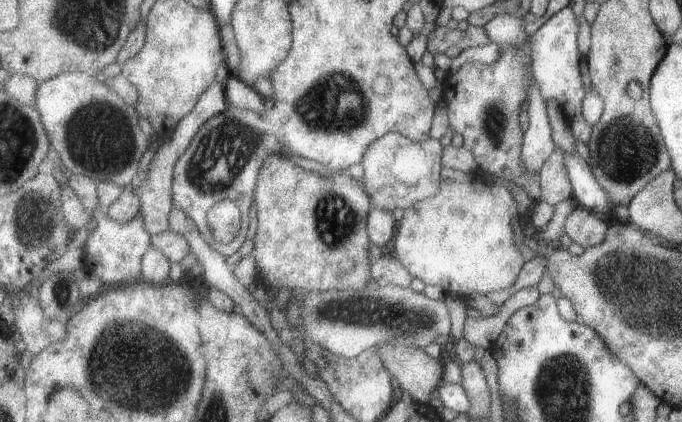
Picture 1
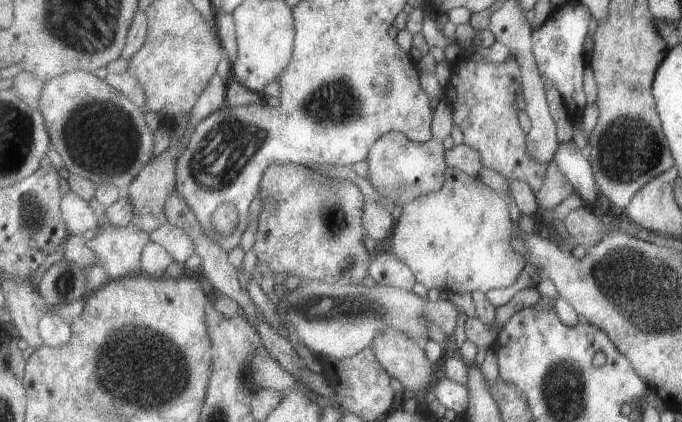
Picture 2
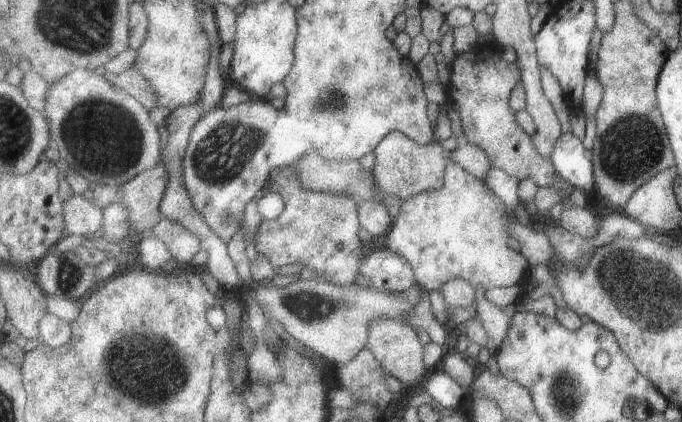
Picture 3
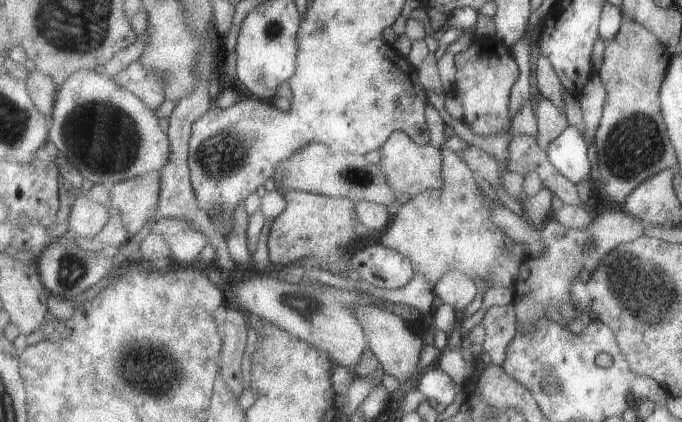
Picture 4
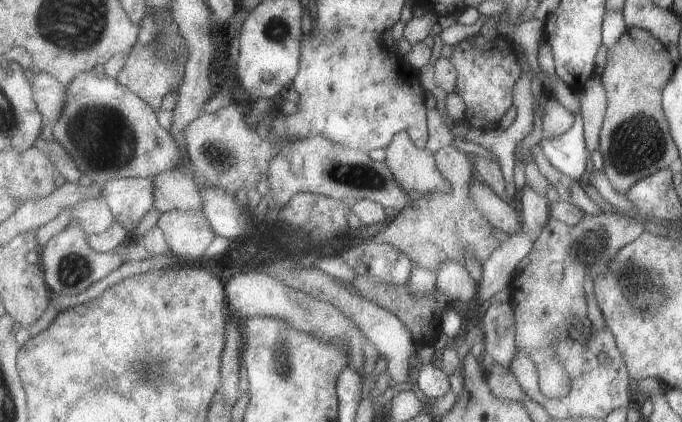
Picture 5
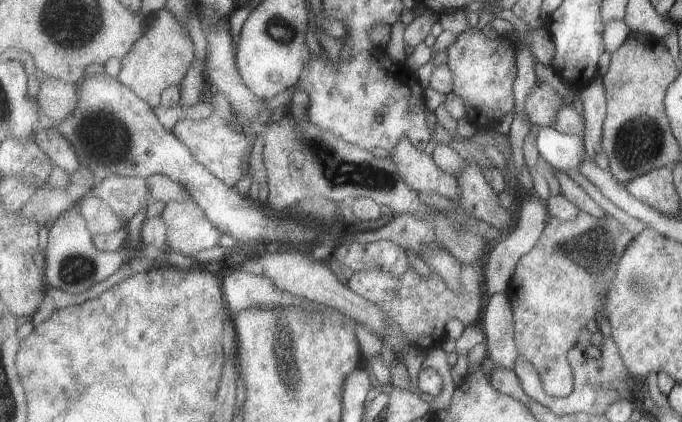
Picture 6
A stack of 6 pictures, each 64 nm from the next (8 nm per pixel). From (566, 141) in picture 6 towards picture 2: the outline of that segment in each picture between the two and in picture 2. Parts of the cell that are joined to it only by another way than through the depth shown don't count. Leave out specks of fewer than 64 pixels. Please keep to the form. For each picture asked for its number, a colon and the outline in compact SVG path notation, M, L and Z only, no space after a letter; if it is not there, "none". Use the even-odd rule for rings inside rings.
2: M573 140L569 144L557 146L553 160L557 162L559 170L573 186L573 192L581 198L581 204L589 208L597 200L597 190L599 190L597 182L593 178L591 162L581 156L581 152L573 144Z
3: M563 132L551 150L551 164L555 168L555 174L565 180L573 188L581 188L583 192L593 192L593 164L589 160L589 154L585 152L579 138L573 136L573 132Z
4: M567 126L555 140L545 148L549 164L575 186L587 178L595 178L587 160L587 140L575 126Z
5: M581 110L575 114L571 128L559 136L545 136L539 140L539 148L547 162L561 174L575 182L585 176L589 166L589 152L583 138L583 116Z

